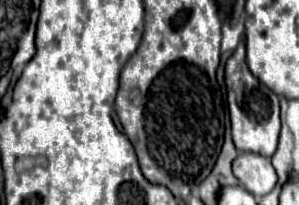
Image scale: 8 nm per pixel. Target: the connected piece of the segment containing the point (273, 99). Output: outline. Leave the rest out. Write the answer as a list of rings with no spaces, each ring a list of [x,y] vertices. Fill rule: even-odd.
[[[244,41],[238,45],[234,55],[226,63],[226,91],[228,91],[228,111],[232,123],[232,139],[238,151],[250,151],[264,157],[276,153],[280,135],[280,101],[274,91],[262,85],[246,65]]]

